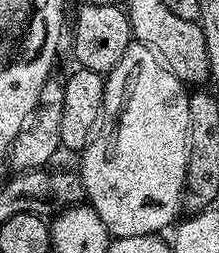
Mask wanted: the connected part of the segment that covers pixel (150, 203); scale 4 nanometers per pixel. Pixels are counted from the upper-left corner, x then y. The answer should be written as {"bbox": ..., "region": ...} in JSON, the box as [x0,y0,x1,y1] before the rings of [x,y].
{"bbox":[77,42,189,237],"region":[[[131,42],[125,49],[121,61],[113,65],[113,69],[108,71],[103,80],[103,113],[97,124],[97,130],[87,140],[87,146],[83,148],[78,156],[79,167],[77,174],[79,180],[83,182],[83,193],[86,202],[95,210],[97,217],[105,221],[105,229],[112,237],[141,237],[142,235],[159,235],[167,226],[170,228],[176,222],[175,214],[180,214],[183,201],[183,186],[187,176],[187,134],[189,133],[189,91],[184,83],[173,73],[166,71],[159,64],[159,59],[145,49],[145,45]]]}

